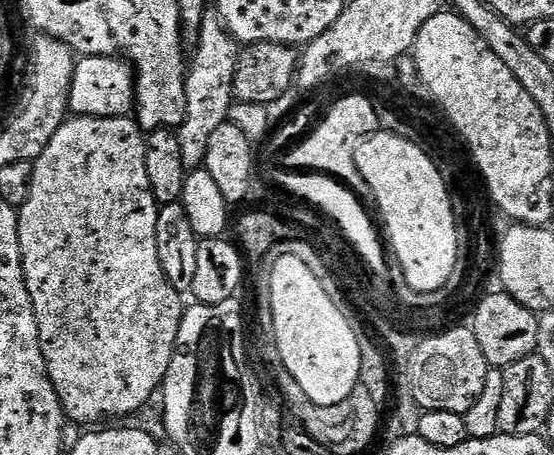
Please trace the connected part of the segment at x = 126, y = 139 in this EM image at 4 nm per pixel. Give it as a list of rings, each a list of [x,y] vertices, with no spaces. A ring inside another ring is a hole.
[[[68,117],[63,126],[57,128],[57,136],[49,140],[49,148],[45,148],[45,152],[41,152],[41,156],[35,159],[31,195],[27,203],[18,211],[23,275],[27,281],[29,296],[33,300],[33,312],[37,316],[37,332],[41,340],[41,352],[45,356],[45,364],[49,372],[49,380],[61,400],[64,415],[72,423],[79,423],[83,428],[106,423],[103,422],[106,418],[123,418],[126,414],[135,414],[154,394],[156,397],[160,393],[163,378],[169,372],[169,364],[173,360],[177,332],[183,319],[184,299],[173,288],[173,284],[169,284],[161,268],[161,260],[157,256],[157,216],[160,205],[151,194],[149,172],[145,172],[146,151],[147,140],[144,131],[139,129],[139,124],[134,117]]]

